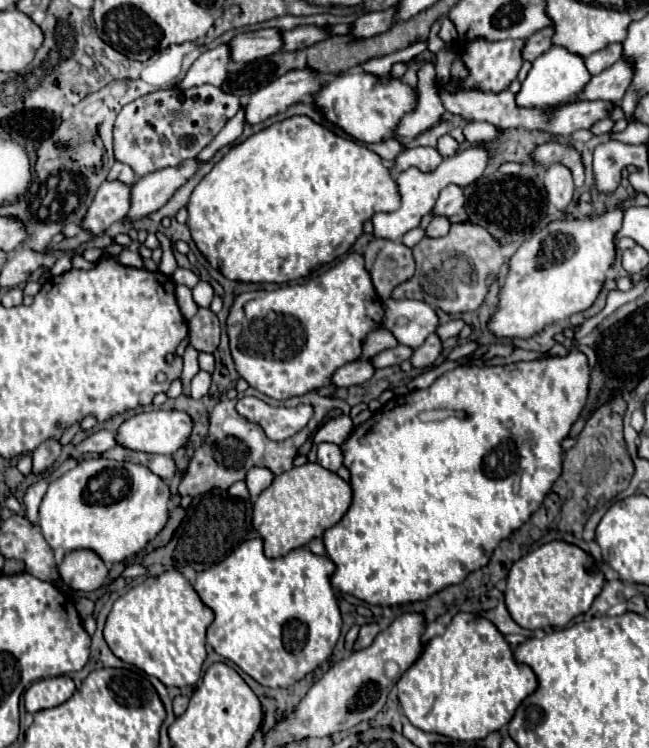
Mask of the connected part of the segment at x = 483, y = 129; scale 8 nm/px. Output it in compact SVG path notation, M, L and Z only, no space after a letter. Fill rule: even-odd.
M467 122L465 128L465 138L467 142L495 142L497 136L499 136L499 130L489 124L489 122Z

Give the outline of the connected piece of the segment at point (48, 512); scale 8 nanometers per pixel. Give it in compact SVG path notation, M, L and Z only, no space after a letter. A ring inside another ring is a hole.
M91 458L53 480L39 506L41 534L53 550L91 550L110 569L137 554L167 524L169 488L149 468Z

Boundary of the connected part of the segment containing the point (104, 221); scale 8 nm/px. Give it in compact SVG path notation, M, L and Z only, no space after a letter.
M117 180L103 182L85 216L77 224L91 236L101 236L113 222L121 220L125 210L129 210L129 186Z

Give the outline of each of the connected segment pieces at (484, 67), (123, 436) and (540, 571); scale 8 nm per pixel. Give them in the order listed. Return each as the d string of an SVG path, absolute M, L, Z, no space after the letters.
M523 40L469 42L461 56L471 74L459 82L465 82L465 86L481 86L481 90L507 90L523 64L521 48Z
M151 410L151 412L139 412L125 420L117 432L115 432L115 442L123 448L129 450L139 450L139 452L151 452L151 454L167 454L171 456L175 450L179 450L189 434L191 434L193 422L185 412L177 410Z
M553 540L529 552L527 556L523 556L523 560L517 560L511 566L507 576L505 604L511 618L527 630L537 630L545 626L563 628L575 616L585 614L591 608L603 584L603 570L591 554L563 540Z

